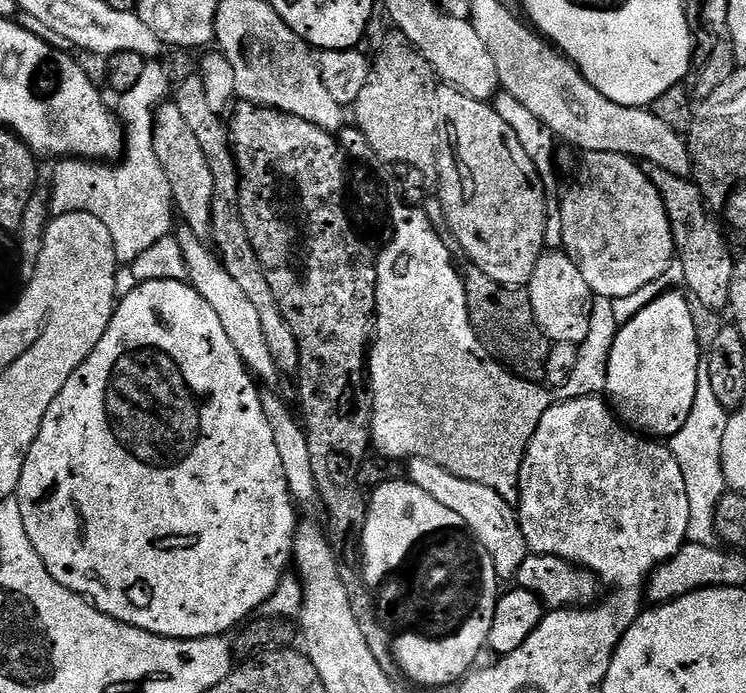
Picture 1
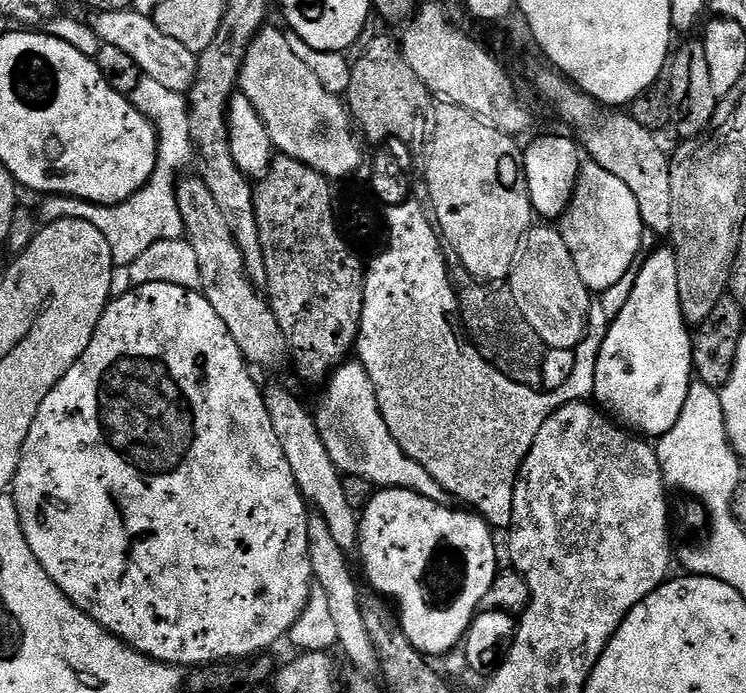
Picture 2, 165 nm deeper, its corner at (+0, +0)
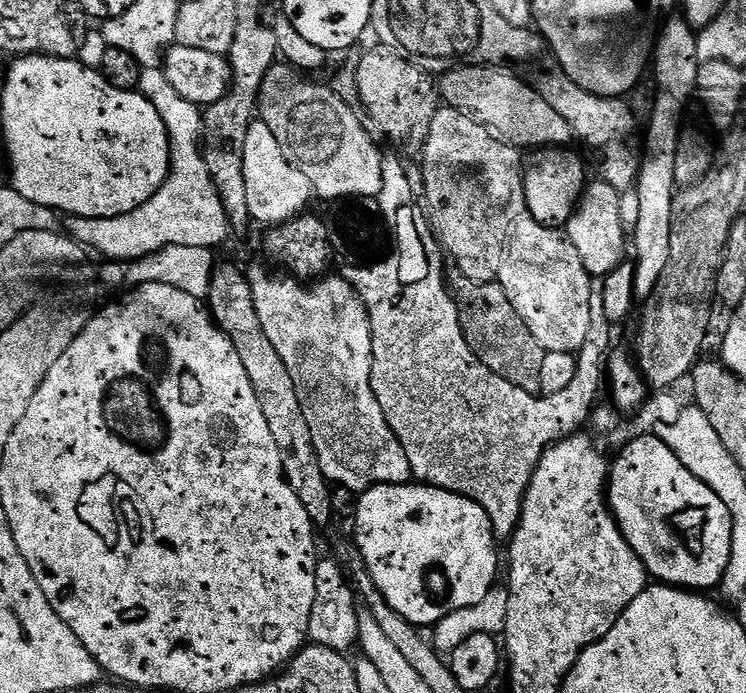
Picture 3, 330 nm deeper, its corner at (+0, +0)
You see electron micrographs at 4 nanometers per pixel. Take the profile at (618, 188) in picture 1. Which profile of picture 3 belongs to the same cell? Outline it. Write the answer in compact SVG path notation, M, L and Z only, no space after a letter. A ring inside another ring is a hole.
M596 178L585 187L584 195L576 206L576 212L568 219L566 235L568 241L582 254L582 266L594 278L609 276L625 259L626 233L619 213L621 189L610 186L605 180Z

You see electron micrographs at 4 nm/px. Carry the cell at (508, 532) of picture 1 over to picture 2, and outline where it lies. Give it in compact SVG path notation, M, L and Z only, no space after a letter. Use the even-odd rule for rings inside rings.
M358 362L341 364L328 377L323 388L324 393L320 396L320 405L314 408L316 425L318 434L322 434L322 443L326 446L326 454L330 454L330 462L334 462L334 466L341 474L357 475L358 478L364 478L373 486L379 486L381 489L405 488L411 492L422 494L439 504L449 503L450 497L447 490L438 482L434 482L434 478L430 478L430 474L426 474L426 470L422 470L422 466L418 466L418 462L414 462L414 458L407 456L402 450L402 446L398 446L398 442L394 442L394 434L390 434L390 430L384 425L384 419L378 410L378 398L374 394L374 386L361 364Z

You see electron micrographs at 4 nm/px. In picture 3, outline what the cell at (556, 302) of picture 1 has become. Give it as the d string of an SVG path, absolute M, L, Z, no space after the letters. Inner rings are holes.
M521 214L513 224L511 221L498 282L545 352L579 353L589 332L593 279L582 266L582 254L574 250L561 229L542 226L527 214Z

